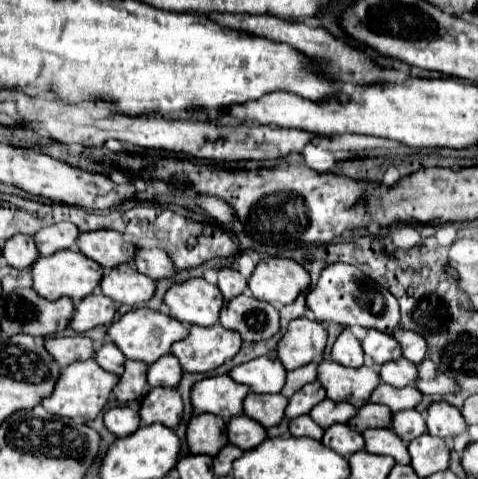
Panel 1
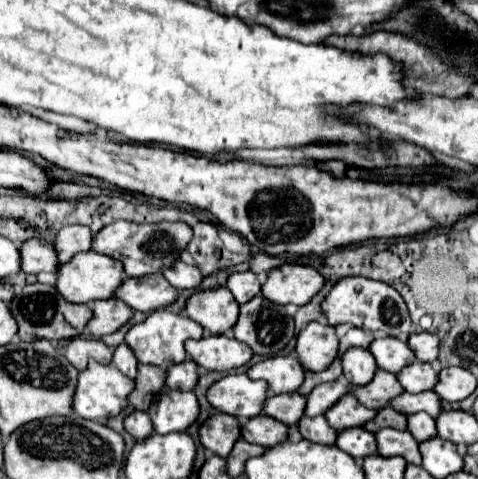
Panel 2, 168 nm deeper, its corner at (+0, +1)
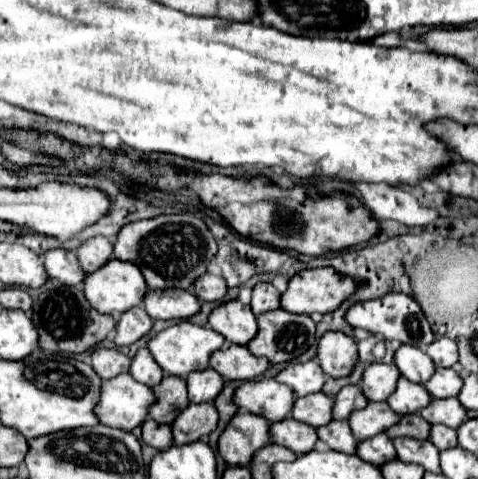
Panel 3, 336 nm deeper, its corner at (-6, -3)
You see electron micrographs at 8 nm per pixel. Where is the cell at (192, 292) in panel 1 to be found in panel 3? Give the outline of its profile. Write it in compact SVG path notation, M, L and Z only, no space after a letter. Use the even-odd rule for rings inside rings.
M228 300L216 306L208 316L208 324L232 344L248 344L258 330L254 312L240 300Z

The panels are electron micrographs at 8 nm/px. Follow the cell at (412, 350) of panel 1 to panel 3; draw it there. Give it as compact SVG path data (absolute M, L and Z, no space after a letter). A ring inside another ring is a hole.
M442 336L442 338L436 338L428 348L426 348L426 354L434 360L436 366L444 366L444 368L450 368L458 362L458 346L454 340Z

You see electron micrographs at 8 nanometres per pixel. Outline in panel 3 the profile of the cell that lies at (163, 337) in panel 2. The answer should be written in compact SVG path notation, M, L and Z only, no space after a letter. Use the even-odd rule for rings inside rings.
M180 320L178 324L168 326L166 330L152 336L148 342L148 350L154 356L156 364L162 368L164 376L170 376L170 374L188 376L194 370L204 370L208 366L210 354L220 350L222 346L224 346L224 338L220 334L216 334L212 328L196 326L188 320Z

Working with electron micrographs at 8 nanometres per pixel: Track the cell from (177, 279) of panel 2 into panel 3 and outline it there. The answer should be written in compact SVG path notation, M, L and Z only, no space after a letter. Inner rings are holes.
M210 272L198 276L194 280L194 286L190 288L190 292L194 296L198 296L200 300L206 300L206 302L220 302L226 294L226 282L222 276L214 276Z

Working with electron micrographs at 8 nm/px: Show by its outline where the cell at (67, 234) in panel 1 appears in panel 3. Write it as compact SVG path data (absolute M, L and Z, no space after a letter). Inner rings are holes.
M104 236L90 238L80 248L76 248L76 258L78 258L82 270L86 270L86 274L90 274L112 258L112 244Z

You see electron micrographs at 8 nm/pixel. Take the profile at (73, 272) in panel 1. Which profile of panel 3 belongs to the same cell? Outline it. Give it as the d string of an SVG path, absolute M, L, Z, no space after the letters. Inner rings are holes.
M116 258L84 278L84 292L90 306L110 316L118 316L138 306L146 290L148 286L138 266Z

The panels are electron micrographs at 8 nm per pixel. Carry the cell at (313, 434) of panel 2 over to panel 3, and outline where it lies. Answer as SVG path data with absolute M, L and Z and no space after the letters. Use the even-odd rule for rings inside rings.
M332 420L326 426L316 428L316 434L318 434L318 440L322 440L328 448L332 448L336 452L354 454L354 450L356 450L356 440L346 422Z

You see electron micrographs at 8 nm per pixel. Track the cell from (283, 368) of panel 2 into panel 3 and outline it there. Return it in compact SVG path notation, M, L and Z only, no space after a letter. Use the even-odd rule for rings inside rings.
M310 360L303 364L298 361L292 361L288 363L284 370L280 370L274 376L274 380L290 386L296 396L308 396L308 394L320 392L324 382L326 382L326 378L328 376L322 372L317 360Z

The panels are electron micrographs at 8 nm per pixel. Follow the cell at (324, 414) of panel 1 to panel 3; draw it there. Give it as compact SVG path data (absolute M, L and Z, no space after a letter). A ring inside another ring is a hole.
M368 402L366 408L354 410L354 414L348 418L348 426L358 442L384 432L396 422L398 414L394 414L386 402Z

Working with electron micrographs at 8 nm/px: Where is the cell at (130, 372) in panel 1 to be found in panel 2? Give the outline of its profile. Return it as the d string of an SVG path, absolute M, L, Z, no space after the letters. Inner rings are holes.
M140 364L140 372L138 372L138 378L136 378L136 390L130 394L130 404L136 408L136 410L148 410L154 396L164 390L166 386L166 372L158 366L146 366L146 364Z

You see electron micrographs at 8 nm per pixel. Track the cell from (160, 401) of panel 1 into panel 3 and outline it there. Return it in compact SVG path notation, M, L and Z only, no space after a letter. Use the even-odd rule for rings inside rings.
M212 402L188 404L172 424L172 436L176 444L188 444L208 436L218 424L218 412Z

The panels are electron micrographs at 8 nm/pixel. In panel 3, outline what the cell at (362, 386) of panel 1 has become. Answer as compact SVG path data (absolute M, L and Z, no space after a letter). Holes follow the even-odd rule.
M398 378L398 386L394 390L394 394L390 394L390 398L386 400L392 410L396 414L410 414L410 412L418 412L424 406L428 406L432 400L432 396L424 390L422 384L414 384L406 378Z

